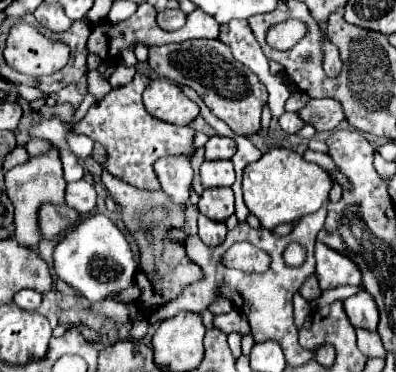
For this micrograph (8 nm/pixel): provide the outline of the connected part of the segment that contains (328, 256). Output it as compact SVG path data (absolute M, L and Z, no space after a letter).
M316 243L316 277L322 291L336 289L340 285L360 285L362 281L362 273L354 267L354 261L332 251L324 243Z

